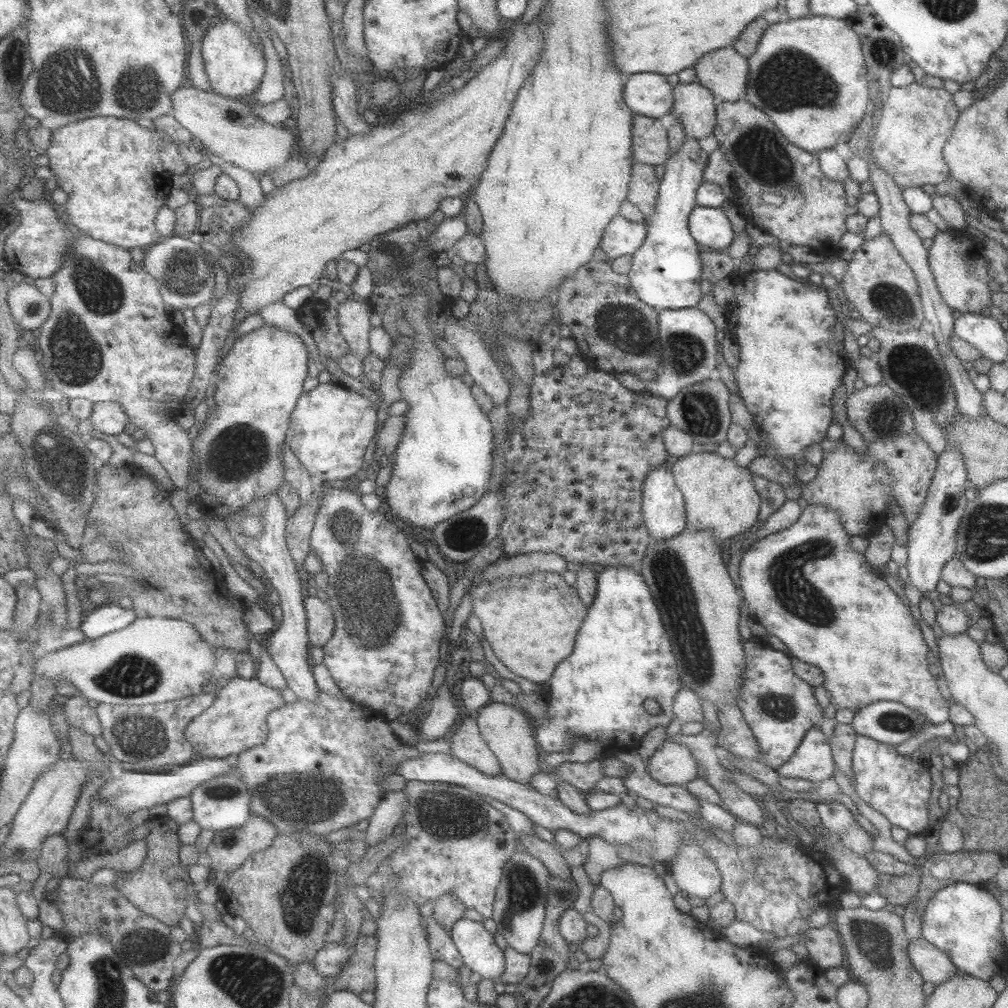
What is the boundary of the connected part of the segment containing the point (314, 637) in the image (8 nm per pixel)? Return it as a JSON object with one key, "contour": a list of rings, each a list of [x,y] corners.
{"contour":[[[322,593],[317,596],[310,595],[305,602],[309,613],[311,643],[316,647],[325,648],[333,640],[336,633],[336,612]]]}

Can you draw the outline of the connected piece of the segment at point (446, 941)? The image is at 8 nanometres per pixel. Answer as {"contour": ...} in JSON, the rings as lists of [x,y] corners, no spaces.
{"contour":[[[429,919],[428,921],[429,939],[431,940],[436,960],[445,960],[457,969],[461,966],[466,966],[464,955],[461,953],[451,932],[446,927],[438,924],[436,920]]]}

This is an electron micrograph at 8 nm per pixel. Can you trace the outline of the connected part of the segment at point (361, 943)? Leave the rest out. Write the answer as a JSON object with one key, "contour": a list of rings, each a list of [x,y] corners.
{"contour":[[[362,935],[357,940],[357,950],[345,969],[339,974],[336,984],[338,991],[376,992],[378,988],[377,956],[379,938],[374,935]]]}

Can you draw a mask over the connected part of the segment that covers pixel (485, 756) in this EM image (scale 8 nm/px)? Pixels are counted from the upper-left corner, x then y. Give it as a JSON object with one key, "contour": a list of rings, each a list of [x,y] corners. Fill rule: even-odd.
{"contour":[[[467,717],[456,726],[452,754],[489,775],[502,775],[503,764],[483,735],[479,719]]]}

